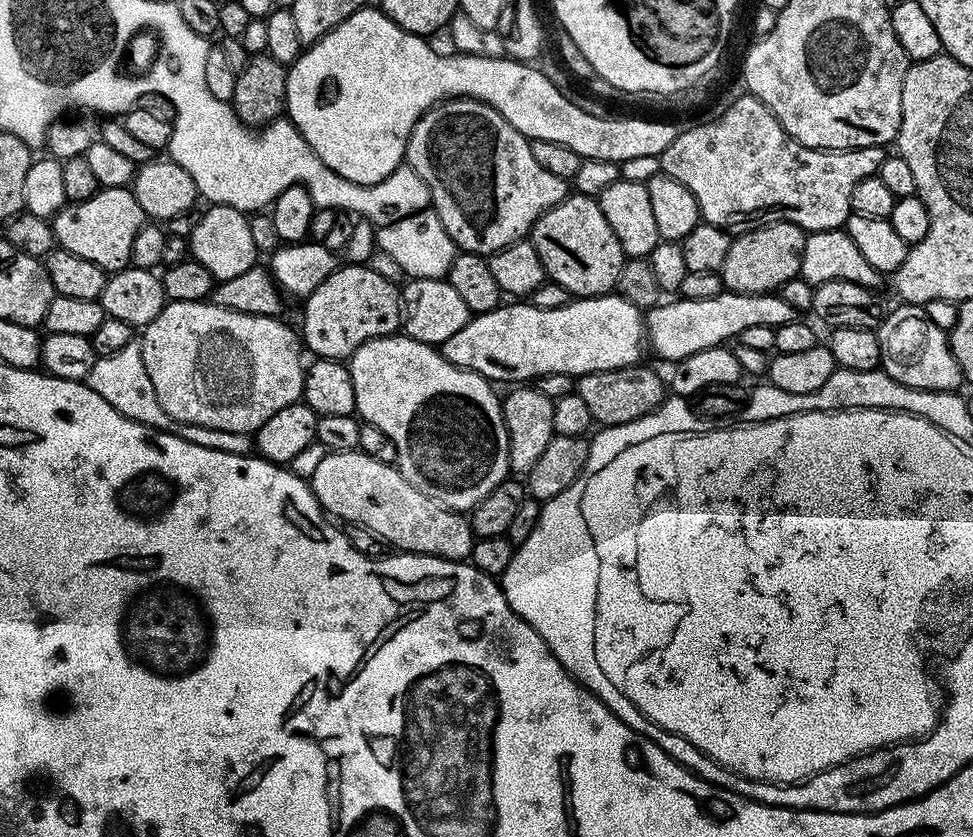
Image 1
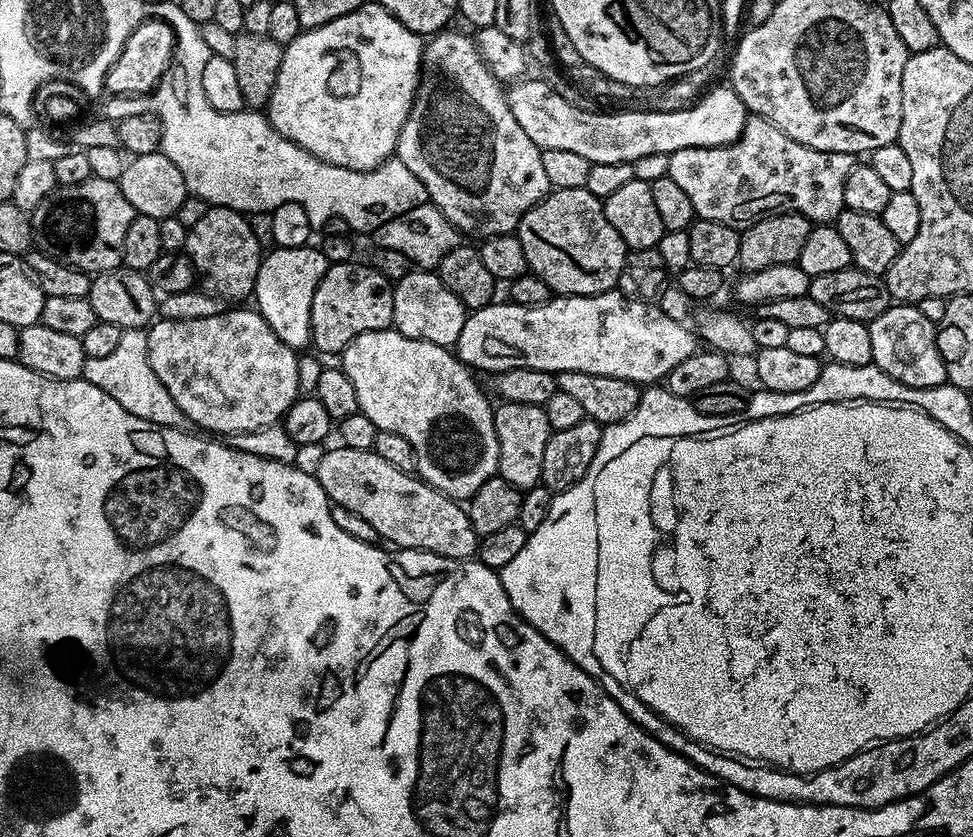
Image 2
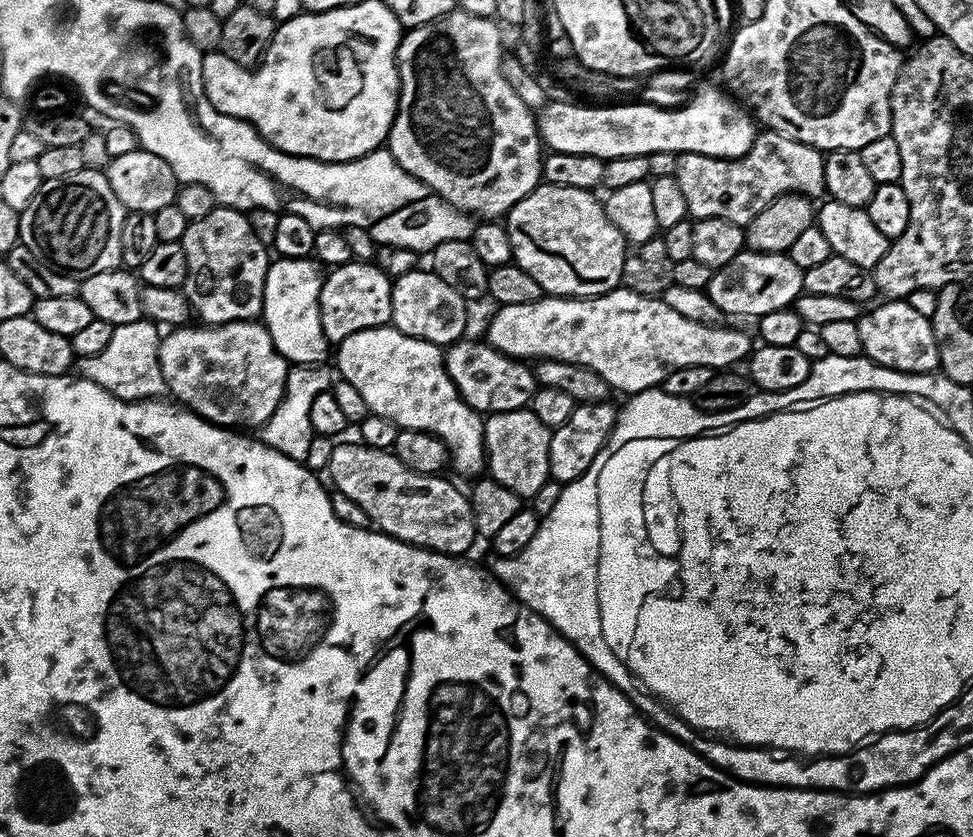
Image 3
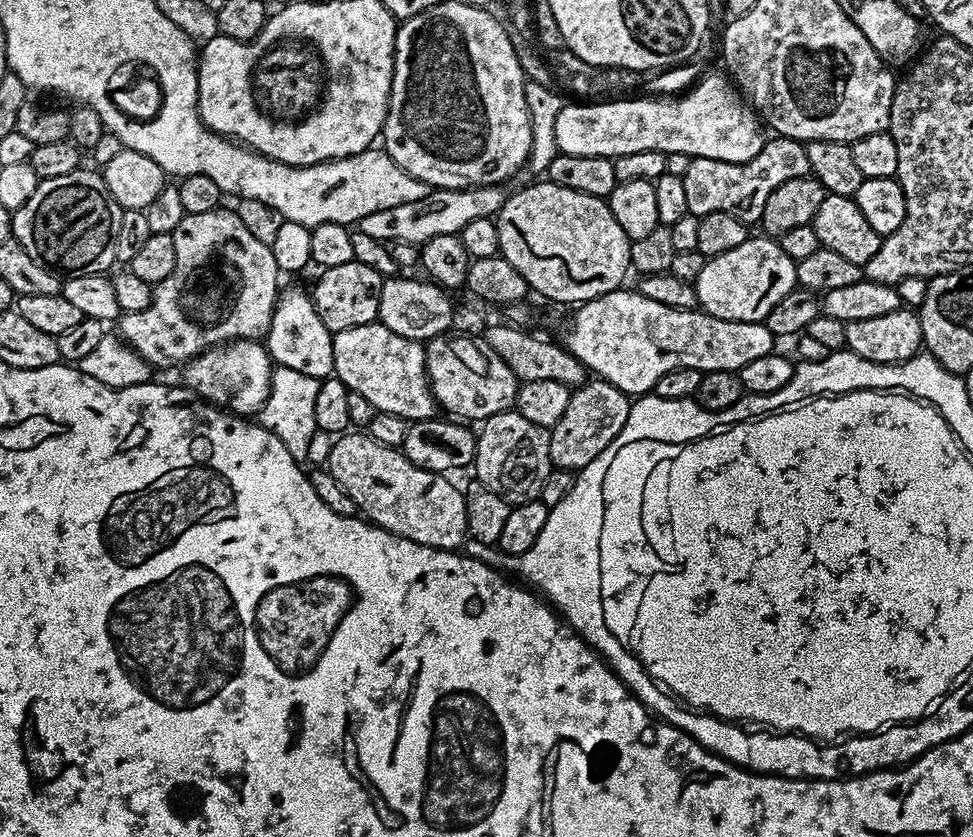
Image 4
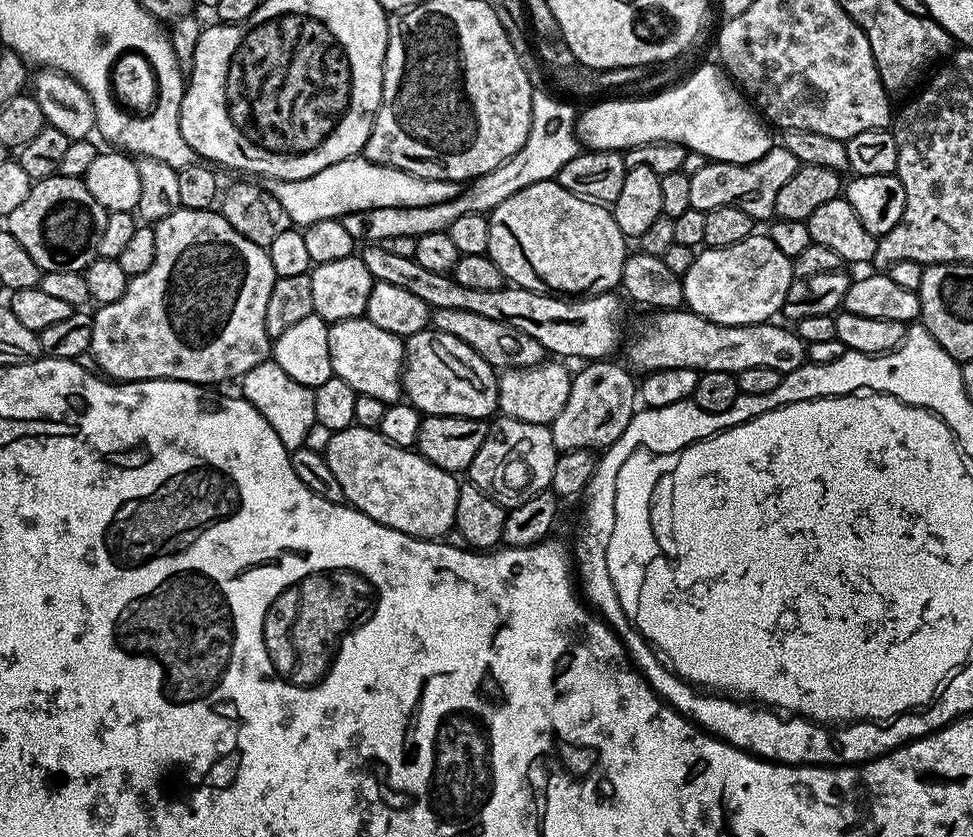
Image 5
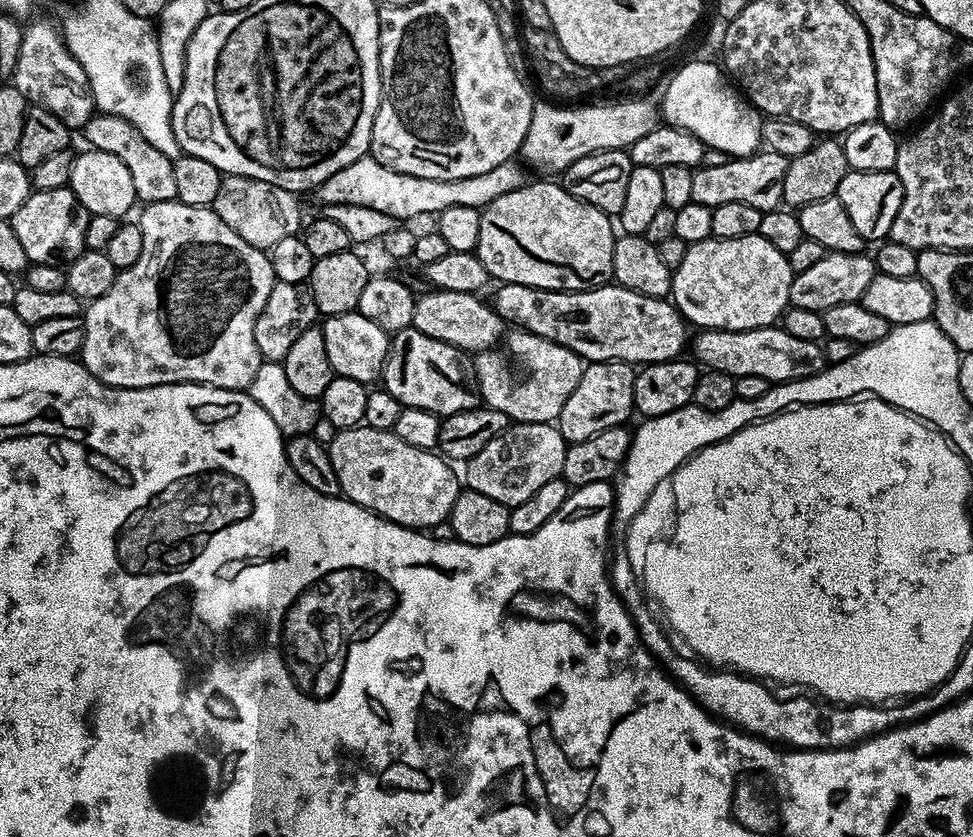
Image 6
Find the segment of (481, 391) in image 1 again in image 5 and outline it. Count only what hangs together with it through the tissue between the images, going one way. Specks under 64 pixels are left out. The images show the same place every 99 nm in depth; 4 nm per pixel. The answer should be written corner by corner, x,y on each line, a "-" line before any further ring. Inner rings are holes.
366,318
340,320
328,329
332,374
345,380
361,396
378,398
383,404
397,403
402,396
404,340
374,326

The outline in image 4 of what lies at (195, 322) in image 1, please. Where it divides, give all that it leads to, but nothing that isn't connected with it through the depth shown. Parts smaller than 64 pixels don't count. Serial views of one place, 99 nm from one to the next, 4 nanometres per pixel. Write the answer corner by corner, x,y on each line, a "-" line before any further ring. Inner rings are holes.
230,340
199,352
195,358
187,361
183,365
182,384
229,414
252,418
259,413
270,394
273,367
274,361
260,340

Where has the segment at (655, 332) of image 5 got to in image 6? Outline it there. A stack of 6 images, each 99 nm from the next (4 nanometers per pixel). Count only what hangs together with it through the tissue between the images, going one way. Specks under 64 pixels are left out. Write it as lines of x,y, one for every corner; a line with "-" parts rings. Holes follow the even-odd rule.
783,326
751,328
745,332
725,332
723,328
709,328
697,331
694,344
695,340
695,359
705,369
725,372
735,377
758,374
770,382
783,382
813,376
826,367
824,350
819,343
802,342
802,338
794,338
794,334
790,334

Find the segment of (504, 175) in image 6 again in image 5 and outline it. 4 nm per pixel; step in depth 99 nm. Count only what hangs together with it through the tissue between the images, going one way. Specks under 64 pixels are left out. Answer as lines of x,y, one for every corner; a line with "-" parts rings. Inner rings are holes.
359,155
342,162
334,162
334,166
326,166
326,170
310,174
310,178
277,180
271,185
270,191
274,198
278,198
278,202
282,202
282,210
286,210
293,225
307,226
319,220
338,220
358,210
430,206
454,198
462,188
454,180
418,178
406,170
376,164

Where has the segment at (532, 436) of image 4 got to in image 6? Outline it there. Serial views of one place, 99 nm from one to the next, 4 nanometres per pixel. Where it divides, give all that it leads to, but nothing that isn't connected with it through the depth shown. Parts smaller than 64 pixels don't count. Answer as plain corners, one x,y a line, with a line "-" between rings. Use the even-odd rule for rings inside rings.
519,422
509,423
504,431
499,432
478,454
474,454
472,460
467,461
465,472
462,472
462,480
465,485
478,494
486,494
486,498
494,498
494,502
502,502
509,506
526,502
534,490
539,490
545,482
557,479
562,470
562,458
566,458
568,444
562,438
559,427
555,423
550,424
521,424

